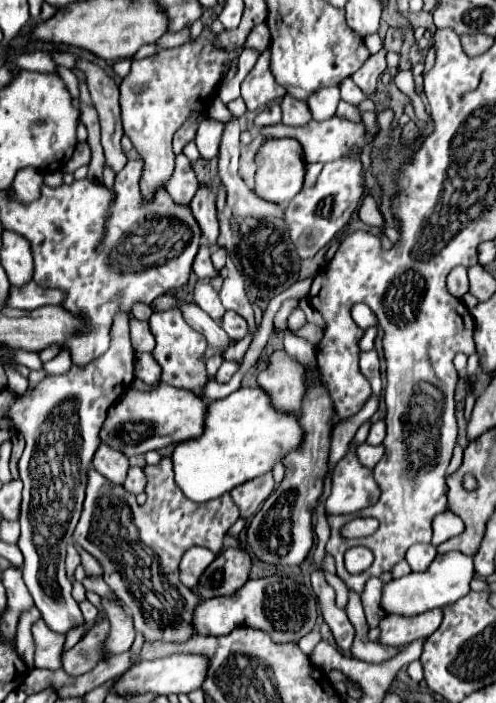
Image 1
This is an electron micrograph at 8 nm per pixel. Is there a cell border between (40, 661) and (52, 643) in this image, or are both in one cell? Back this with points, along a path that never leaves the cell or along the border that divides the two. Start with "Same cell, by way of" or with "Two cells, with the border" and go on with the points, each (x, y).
Same cell, by way of (44, 658)

